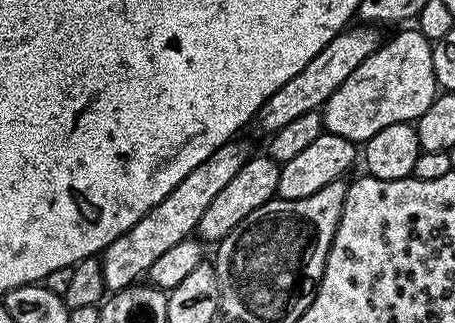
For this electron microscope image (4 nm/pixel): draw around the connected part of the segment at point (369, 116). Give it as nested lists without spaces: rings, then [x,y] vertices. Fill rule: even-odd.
[[[404,27],[397,37],[387,38],[371,55],[365,59],[330,95],[324,104],[324,128],[334,135],[342,135],[342,139],[350,139],[357,143],[369,141],[382,127],[390,127],[403,121],[415,123],[430,107],[430,103],[438,96],[438,86],[434,75],[434,59],[432,58],[433,42],[420,29]]]

